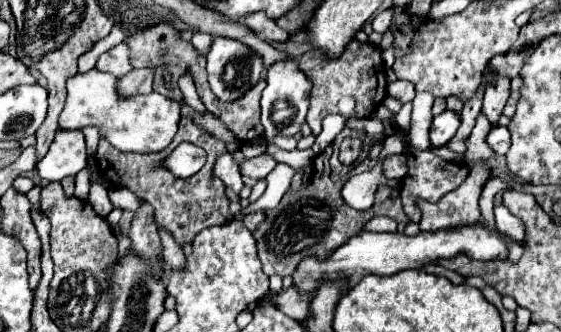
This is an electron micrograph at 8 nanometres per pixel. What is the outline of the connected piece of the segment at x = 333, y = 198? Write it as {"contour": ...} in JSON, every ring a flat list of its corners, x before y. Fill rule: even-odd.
{"contour":[[326,147,326,153,320,153,314,159,314,175,308,187,290,189,282,197,276,209,256,211,242,219,244,227,250,229,250,233,256,239,258,257,262,261,262,269,266,275,288,277,290,273,294,273,294,265,298,265,302,257,308,257,310,253,330,253,330,249,336,249,338,245,342,245,346,237,360,233,364,225,376,215,386,215,390,219,408,223,408,217,400,205,400,191,388,185,378,187,376,203,372,205,372,209,356,211,348,207,340,195,340,189,344,183,342,181,334,183,330,179,330,165,328,165,330,155,332,155,332,147],[346,229,348,229,348,235,346,235]]}

